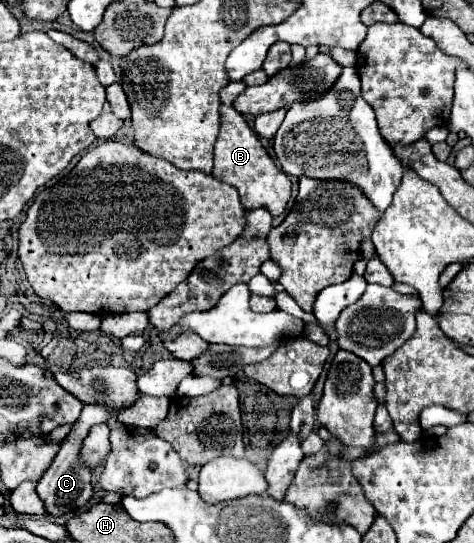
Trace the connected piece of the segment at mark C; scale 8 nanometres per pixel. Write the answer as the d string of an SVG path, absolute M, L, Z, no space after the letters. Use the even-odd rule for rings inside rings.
M83 405L83 411L81 411L81 419L77 419L71 427L71 431L67 433L67 437L61 441L59 445L59 451L53 459L53 463L49 465L49 469L43 473L43 477L39 479L37 483L37 493L39 497L43 499L45 503L45 509L47 513L51 515L65 515L73 509L79 509L83 507L91 495L93 495L93 483L91 483L91 471L81 465L79 461L79 447L83 443L83 439L87 437L89 429L97 423L105 423L109 421L109 417L115 415L115 409L109 409L105 405Z

